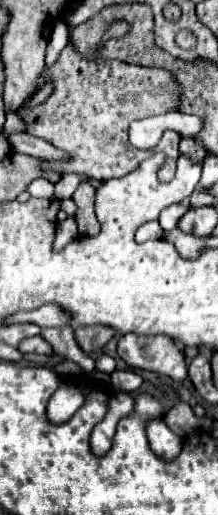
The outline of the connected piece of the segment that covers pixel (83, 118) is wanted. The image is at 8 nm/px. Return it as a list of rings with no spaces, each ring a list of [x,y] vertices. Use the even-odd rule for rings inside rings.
[[[68,42],[58,60],[52,66],[46,66],[44,72],[38,76],[32,96],[20,106],[18,114],[26,122],[28,134],[48,140],[56,148],[66,150],[70,156],[70,160],[62,164],[42,162],[42,170],[52,170],[58,174],[74,172],[96,182],[104,182],[110,178],[126,176],[126,172],[132,172],[142,162],[142,158],[148,158],[150,154],[162,150],[167,155],[167,160],[164,168],[158,171],[158,180],[170,182],[174,178],[176,158],[180,154],[178,132],[166,130],[154,150],[140,152],[128,142],[128,126],[132,120],[178,110],[180,96],[182,90],[176,78],[164,68],[140,68],[136,64],[100,58],[88,60],[88,56],[80,54],[74,44]],[[48,80],[54,86],[52,94],[42,104],[30,108],[32,98]]]

